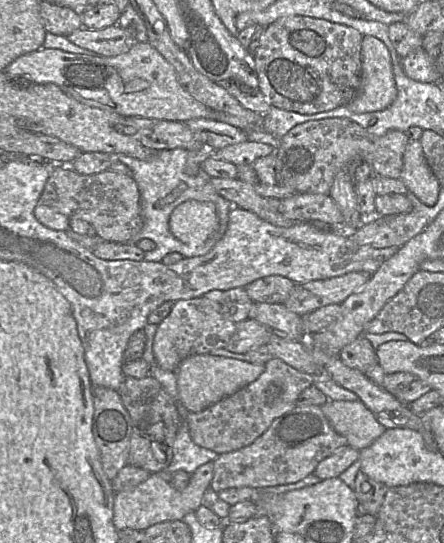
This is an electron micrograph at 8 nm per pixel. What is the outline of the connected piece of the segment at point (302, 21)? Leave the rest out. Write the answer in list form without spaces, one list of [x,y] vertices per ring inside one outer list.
[[[290,16],[263,27],[260,46],[254,54],[259,90],[271,105],[311,115],[349,104],[361,83],[361,43],[363,35],[356,29],[324,19]]]

